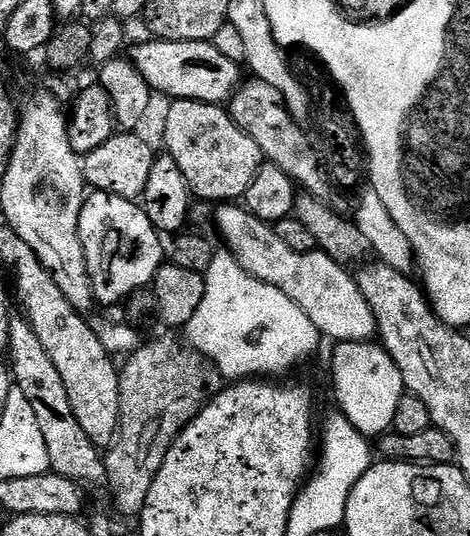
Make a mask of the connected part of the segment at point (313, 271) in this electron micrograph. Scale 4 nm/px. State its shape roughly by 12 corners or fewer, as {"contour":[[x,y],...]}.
{"contour":[[222,205],[225,250],[280,289],[319,336],[365,343],[376,317],[343,264],[296,253],[242,205]]}

